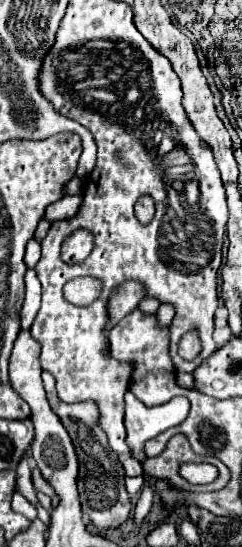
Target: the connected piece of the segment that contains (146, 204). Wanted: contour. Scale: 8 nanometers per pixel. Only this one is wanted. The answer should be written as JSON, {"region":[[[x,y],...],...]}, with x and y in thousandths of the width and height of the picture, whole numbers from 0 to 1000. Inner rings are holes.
{"region":[[[587,356],[562,367],[562,397],[579,404],[628,404],[628,397],[636,397],[636,367],[628,367],[628,360]]]}

